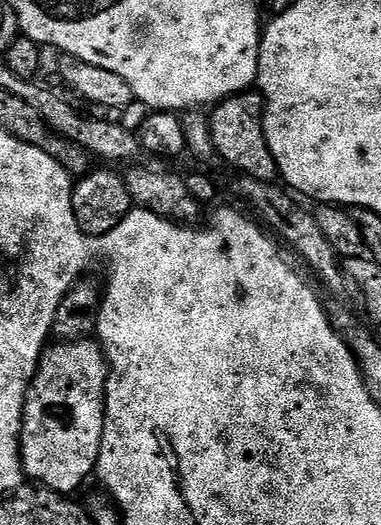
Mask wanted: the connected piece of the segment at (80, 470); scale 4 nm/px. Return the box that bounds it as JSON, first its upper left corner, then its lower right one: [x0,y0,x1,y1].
[20,338,109,493]

